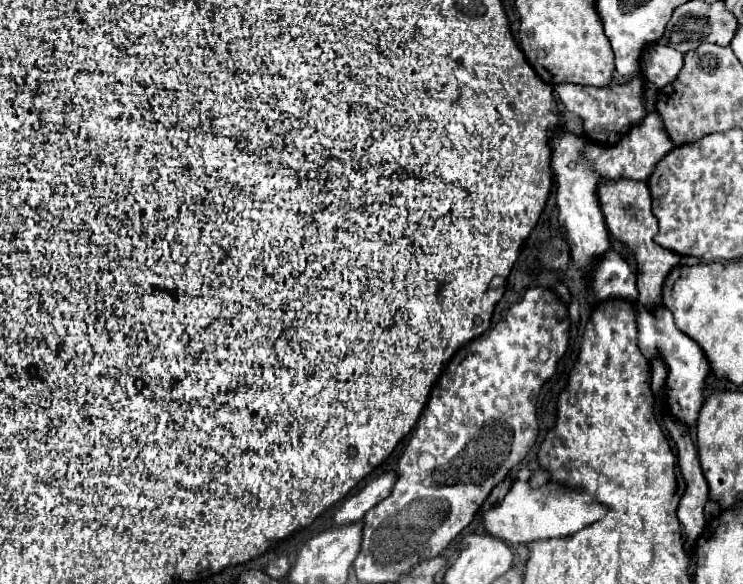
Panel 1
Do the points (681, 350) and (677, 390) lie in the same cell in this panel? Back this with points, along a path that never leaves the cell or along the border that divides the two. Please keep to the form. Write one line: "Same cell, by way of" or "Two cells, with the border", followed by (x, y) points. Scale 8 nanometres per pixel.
Same cell, by way of (692, 366)

